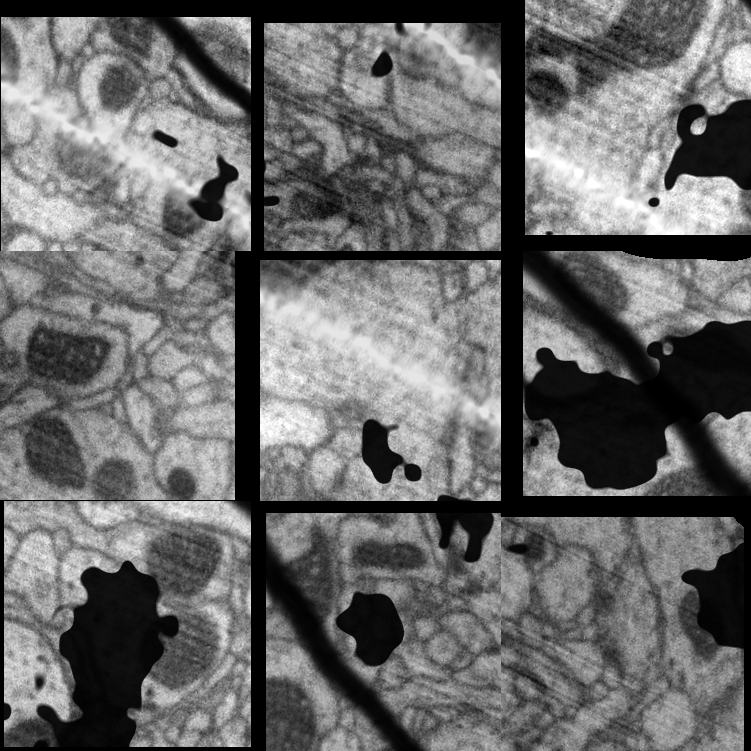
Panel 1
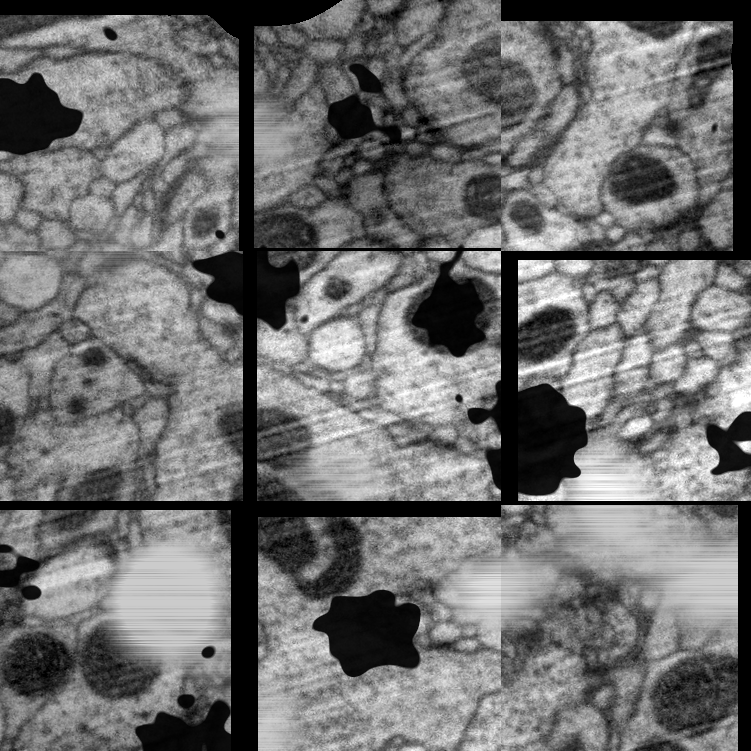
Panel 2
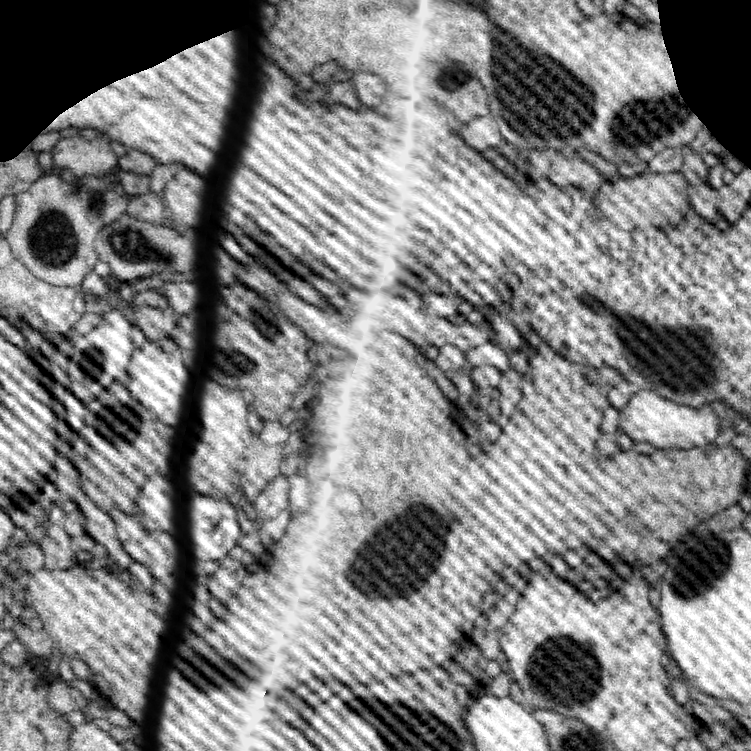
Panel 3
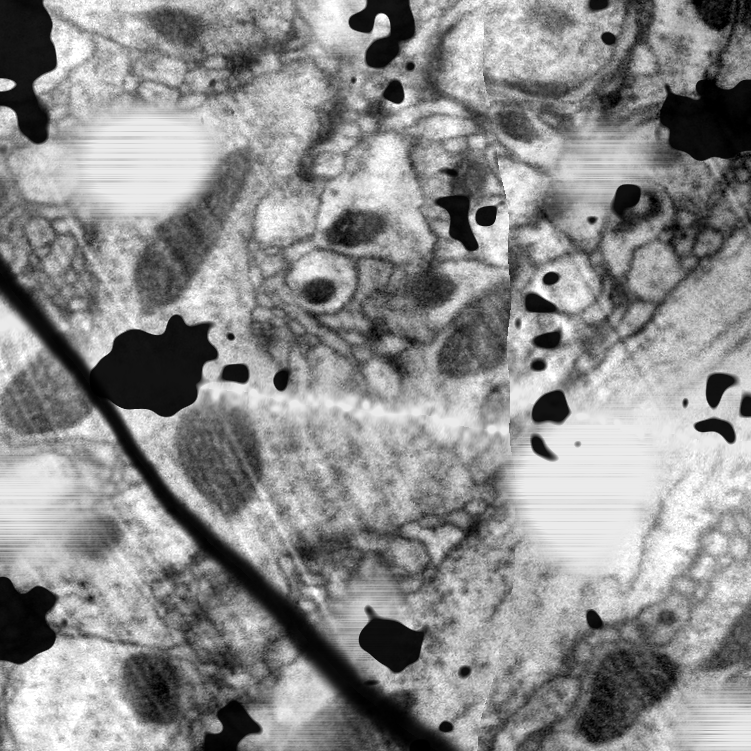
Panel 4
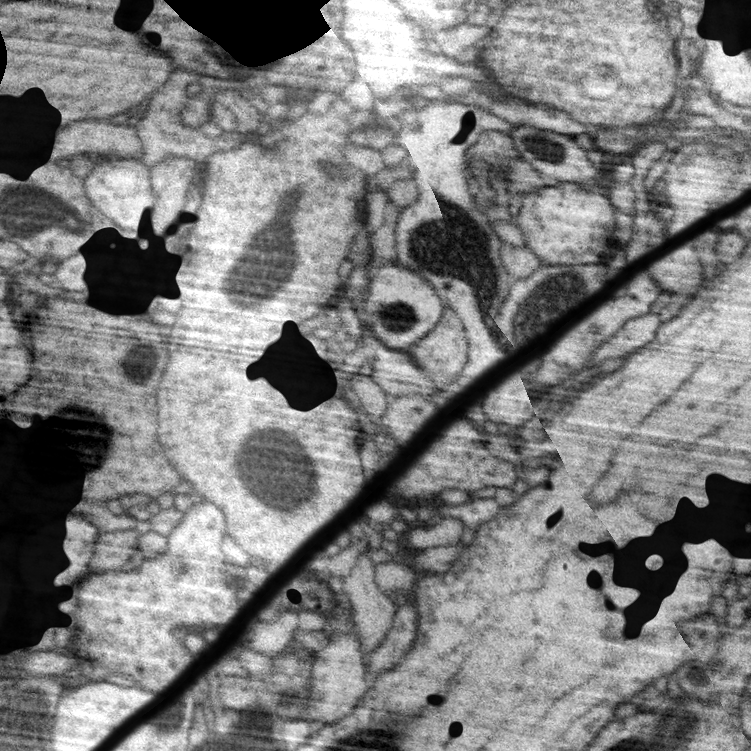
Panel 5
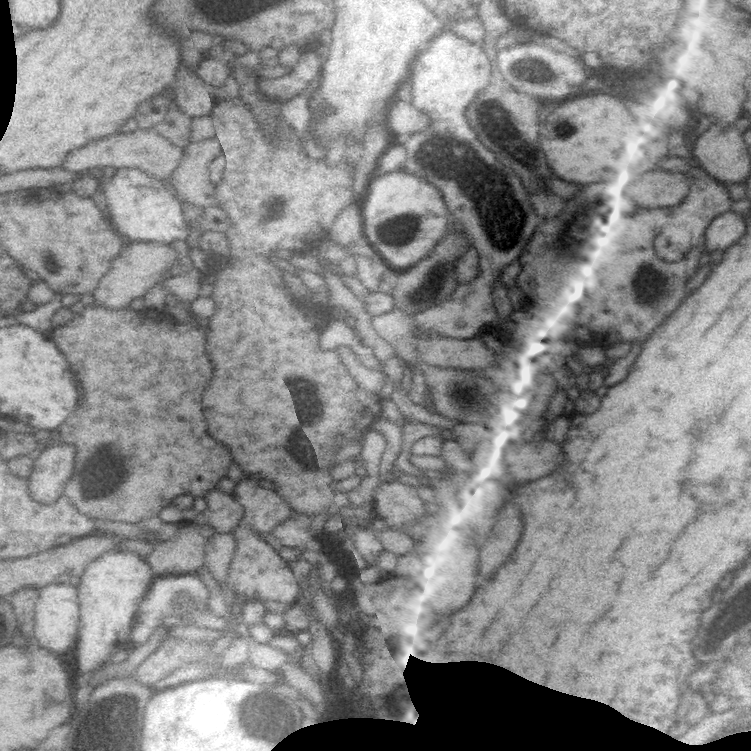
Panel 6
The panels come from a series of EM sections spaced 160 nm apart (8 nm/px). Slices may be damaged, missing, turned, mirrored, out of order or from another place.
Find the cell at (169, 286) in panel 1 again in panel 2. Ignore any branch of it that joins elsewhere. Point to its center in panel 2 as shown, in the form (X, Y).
(497, 630)

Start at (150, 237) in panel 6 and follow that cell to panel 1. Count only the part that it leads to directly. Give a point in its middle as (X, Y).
(506, 582)

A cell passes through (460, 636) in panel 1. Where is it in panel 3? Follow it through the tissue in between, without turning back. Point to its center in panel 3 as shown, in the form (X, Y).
(355, 596)

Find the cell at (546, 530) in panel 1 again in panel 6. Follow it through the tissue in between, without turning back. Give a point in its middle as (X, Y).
(145, 149)

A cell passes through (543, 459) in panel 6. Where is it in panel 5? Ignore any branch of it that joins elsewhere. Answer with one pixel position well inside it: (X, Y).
(436, 561)

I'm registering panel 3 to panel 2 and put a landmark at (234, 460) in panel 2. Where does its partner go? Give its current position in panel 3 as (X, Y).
(345, 591)

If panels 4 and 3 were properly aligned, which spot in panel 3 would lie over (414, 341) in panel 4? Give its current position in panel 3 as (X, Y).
(231, 415)

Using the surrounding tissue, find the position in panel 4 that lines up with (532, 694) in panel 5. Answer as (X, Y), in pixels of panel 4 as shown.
(468, 720)

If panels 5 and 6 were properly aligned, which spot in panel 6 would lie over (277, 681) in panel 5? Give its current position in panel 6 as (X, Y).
(388, 681)

